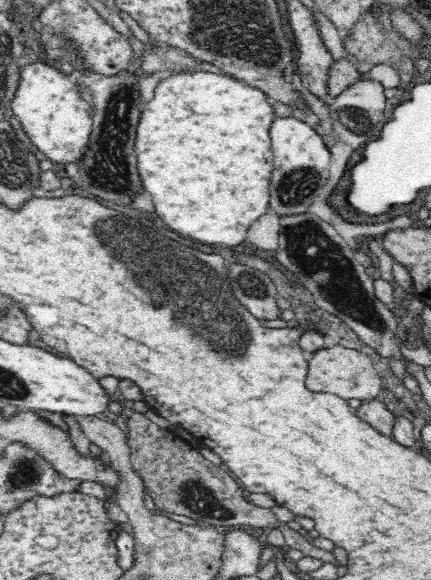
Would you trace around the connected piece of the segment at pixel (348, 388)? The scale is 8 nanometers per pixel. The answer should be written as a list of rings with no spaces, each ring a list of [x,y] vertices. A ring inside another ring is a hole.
[[[333,346],[309,357],[310,368],[307,372],[306,385],[313,392],[326,392],[343,399],[375,399],[383,391],[383,381],[373,367],[375,357],[370,357],[359,350]]]

